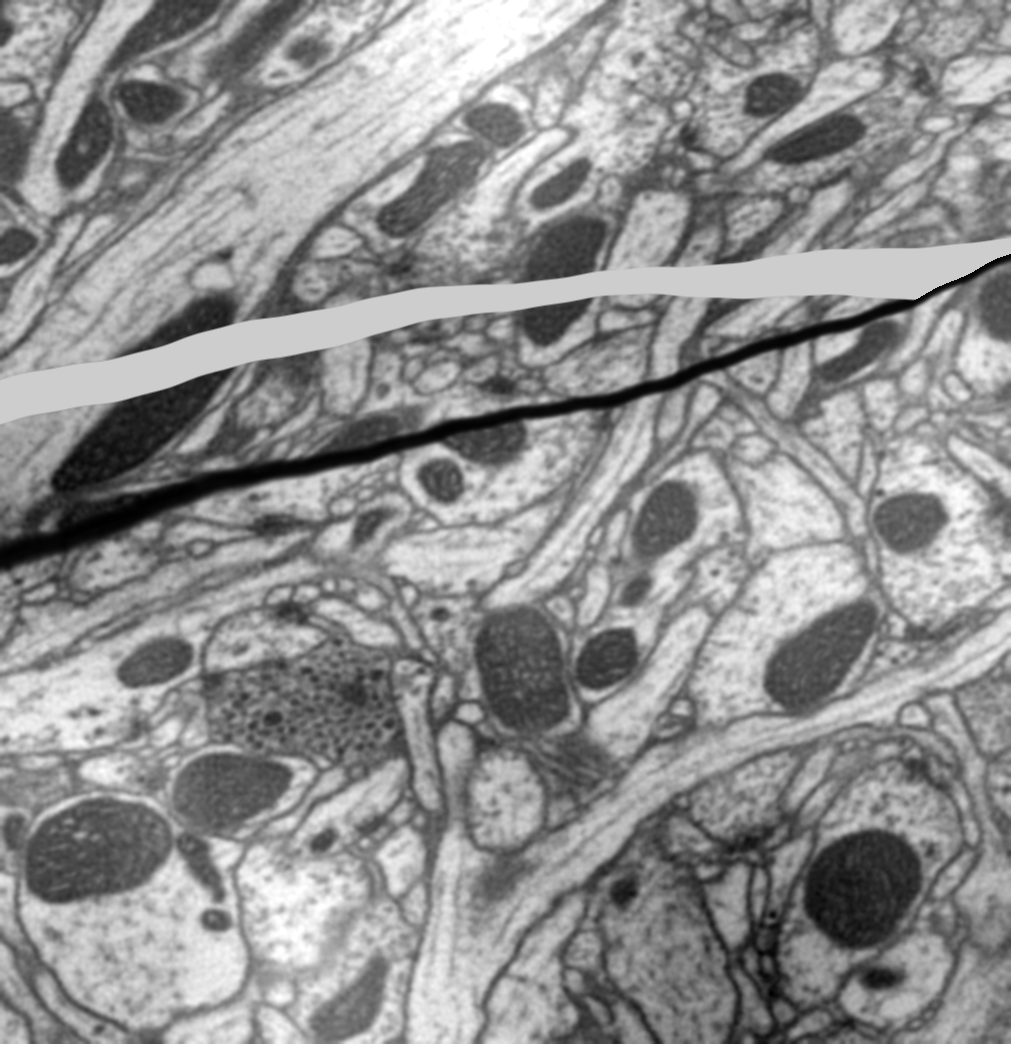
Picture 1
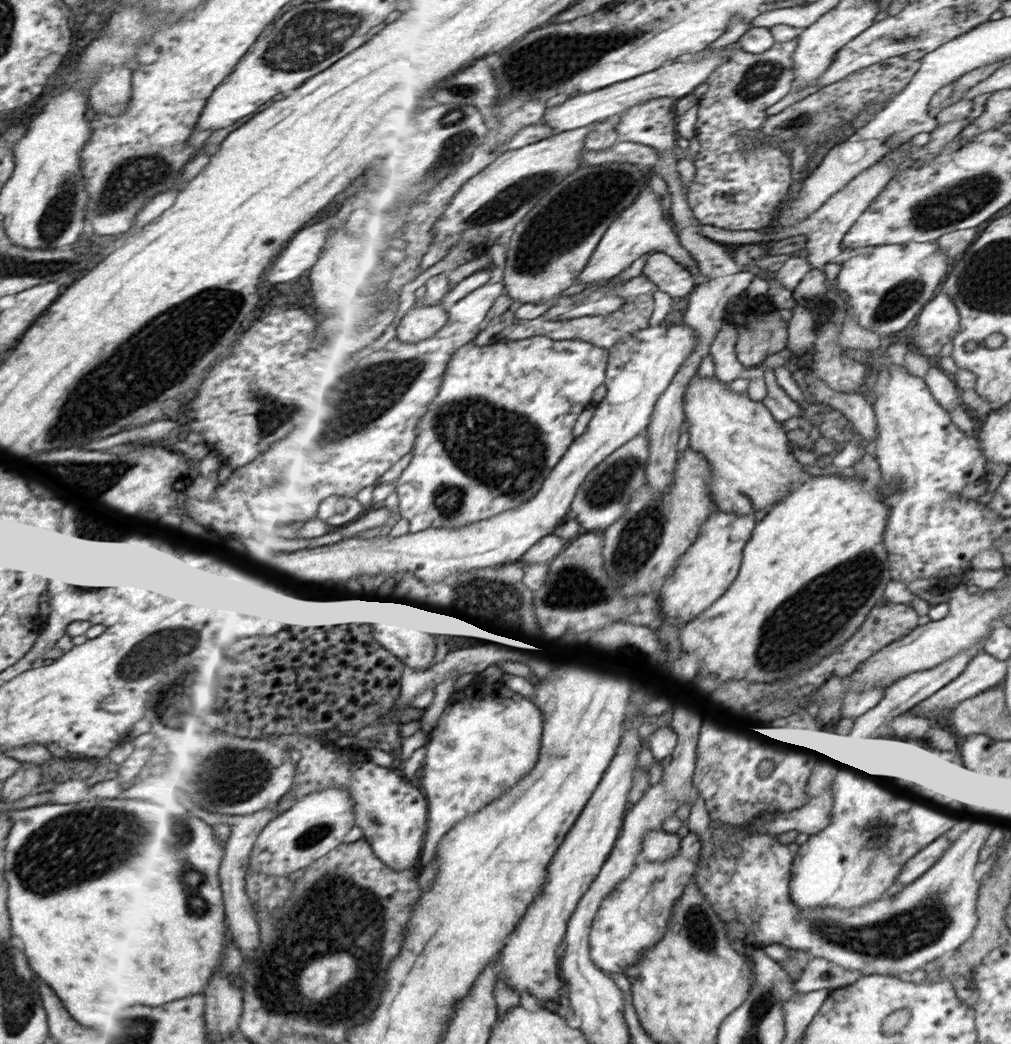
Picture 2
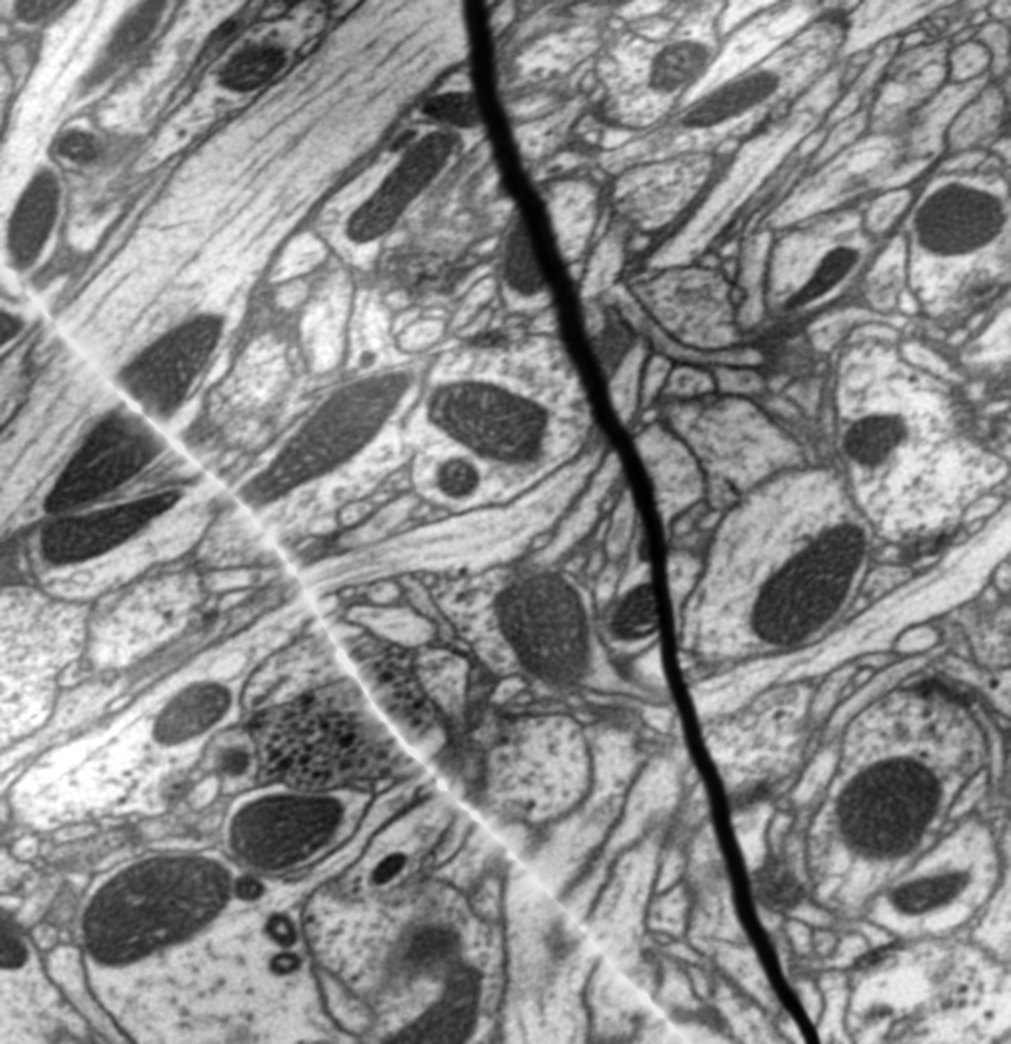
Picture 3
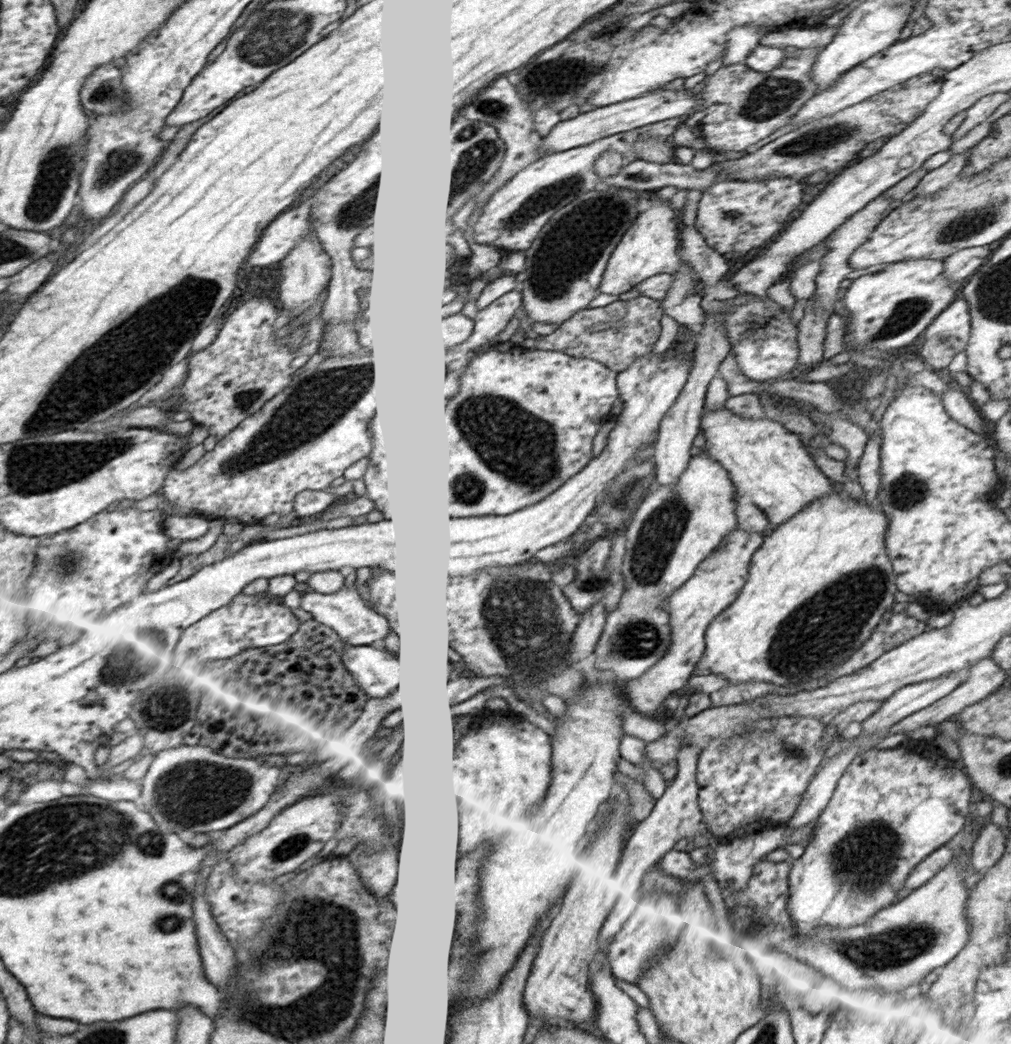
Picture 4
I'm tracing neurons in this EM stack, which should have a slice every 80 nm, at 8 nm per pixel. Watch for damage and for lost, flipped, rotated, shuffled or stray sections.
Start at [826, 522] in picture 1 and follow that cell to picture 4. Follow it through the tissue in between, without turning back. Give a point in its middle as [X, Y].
[775, 479]

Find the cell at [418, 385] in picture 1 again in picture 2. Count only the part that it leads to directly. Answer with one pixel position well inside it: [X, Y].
[420, 324]

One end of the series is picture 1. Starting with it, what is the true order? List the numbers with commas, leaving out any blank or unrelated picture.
1, 3, 4, 2

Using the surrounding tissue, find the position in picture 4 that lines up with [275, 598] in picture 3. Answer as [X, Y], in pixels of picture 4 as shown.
[222, 555]

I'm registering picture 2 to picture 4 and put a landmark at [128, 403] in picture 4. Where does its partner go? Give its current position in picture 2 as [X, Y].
[144, 418]

